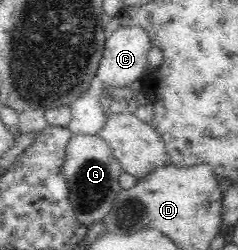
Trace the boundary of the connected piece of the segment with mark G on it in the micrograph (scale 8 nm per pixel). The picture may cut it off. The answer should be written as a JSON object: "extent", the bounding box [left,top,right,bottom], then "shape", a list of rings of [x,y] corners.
{"extent":[62,134,123,227],"shape":[[[73,134],[66,150],[62,173],[69,185],[69,201],[77,220],[87,227],[94,221],[102,221],[112,201],[123,191],[119,184],[123,173],[120,163],[100,136]]]}

